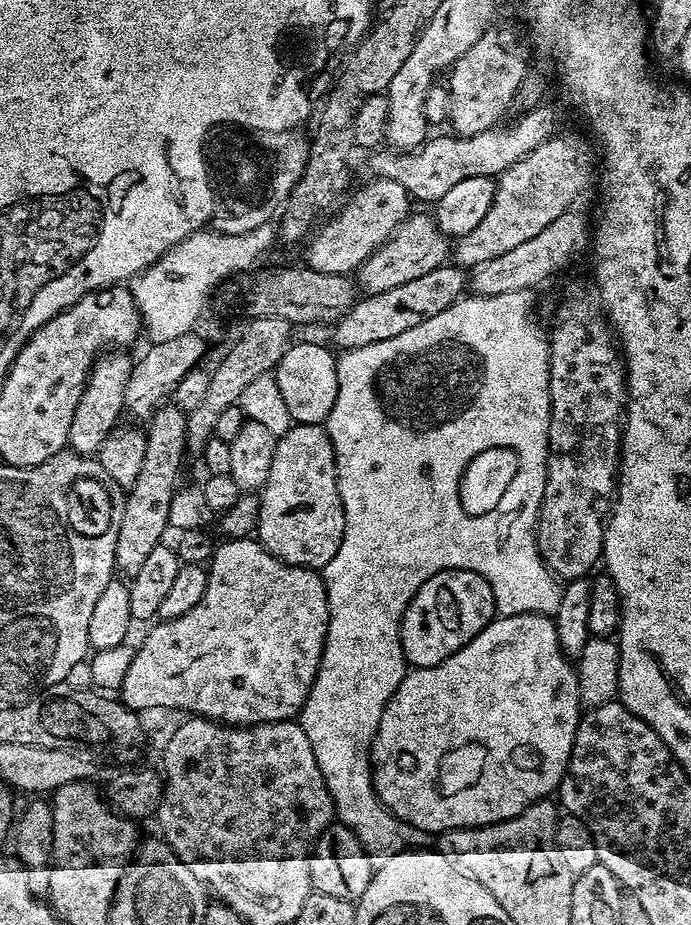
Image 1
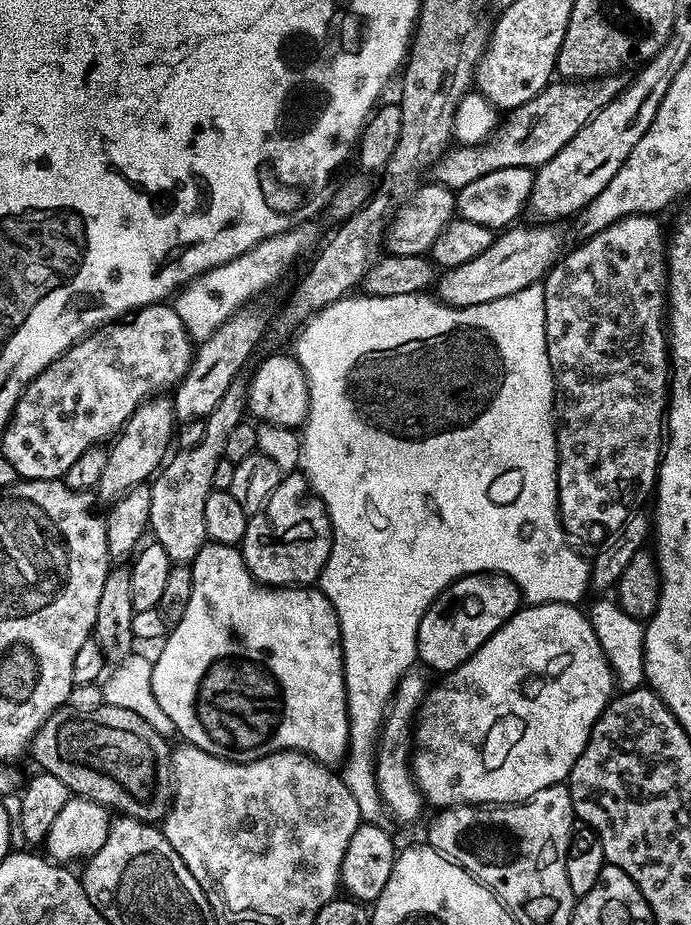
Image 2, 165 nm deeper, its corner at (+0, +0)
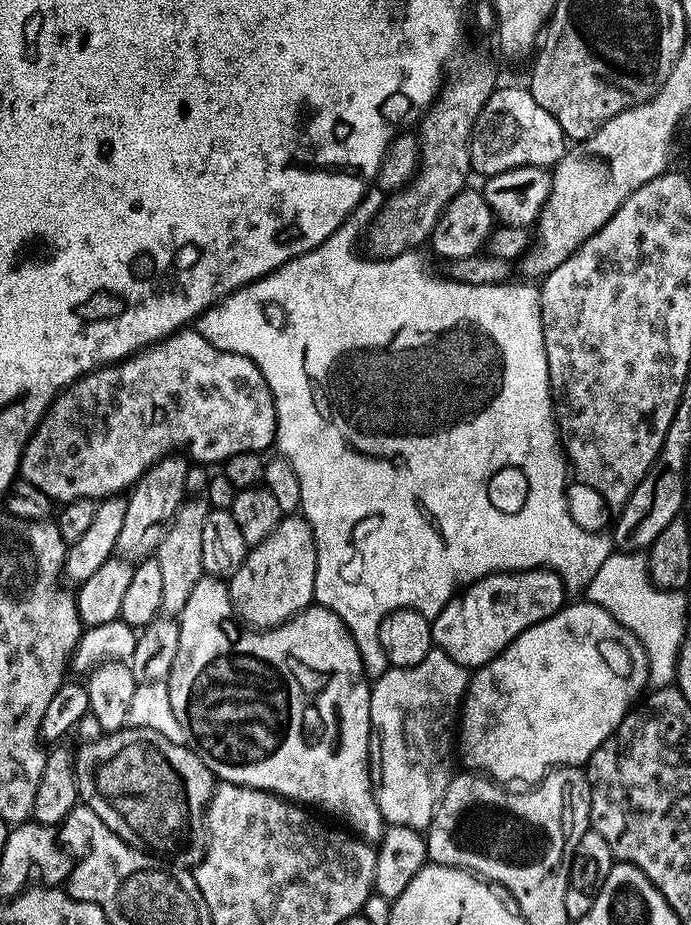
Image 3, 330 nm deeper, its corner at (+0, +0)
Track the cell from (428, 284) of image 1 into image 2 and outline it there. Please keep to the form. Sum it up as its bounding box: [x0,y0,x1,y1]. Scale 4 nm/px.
[434,223,561,308]

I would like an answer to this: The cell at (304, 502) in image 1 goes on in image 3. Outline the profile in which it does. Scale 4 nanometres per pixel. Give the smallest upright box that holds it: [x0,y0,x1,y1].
[227,515,315,630]

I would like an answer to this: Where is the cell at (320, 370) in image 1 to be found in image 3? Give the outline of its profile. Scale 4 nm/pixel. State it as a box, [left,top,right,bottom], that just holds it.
[19,330,276,502]

